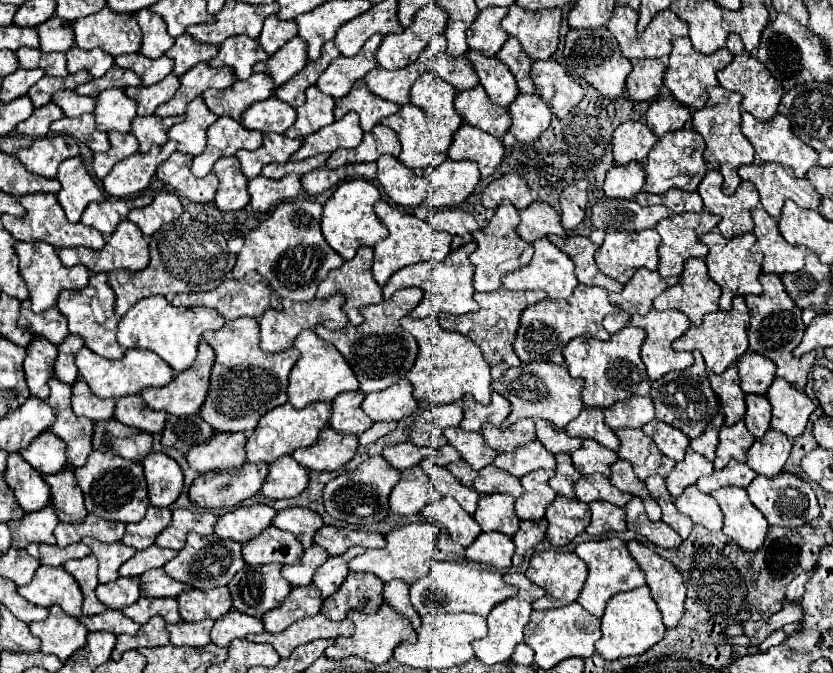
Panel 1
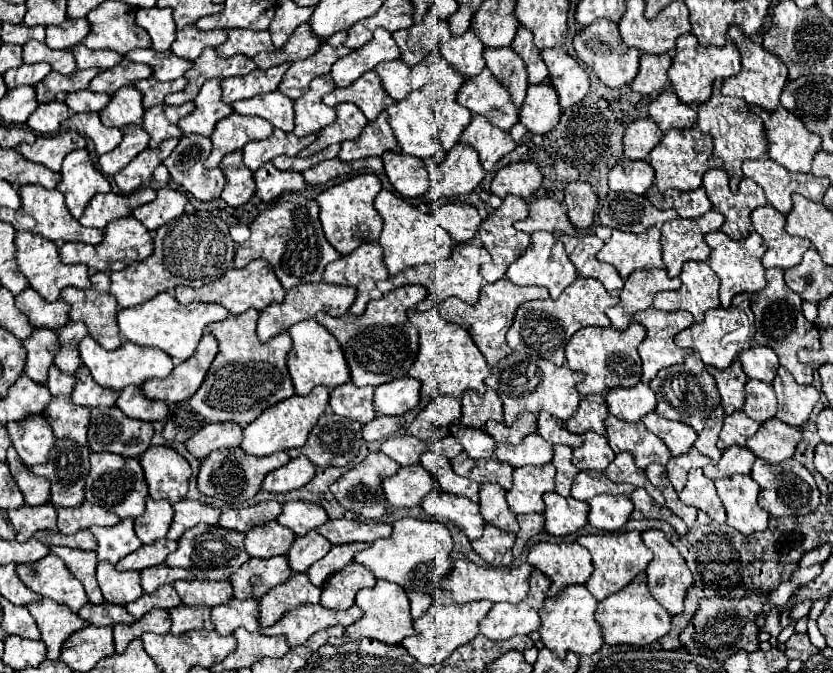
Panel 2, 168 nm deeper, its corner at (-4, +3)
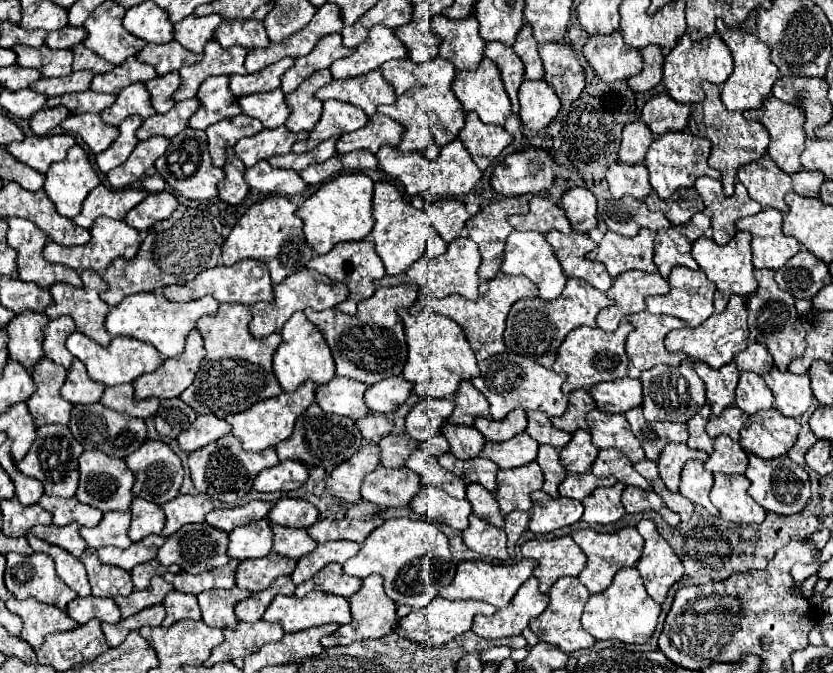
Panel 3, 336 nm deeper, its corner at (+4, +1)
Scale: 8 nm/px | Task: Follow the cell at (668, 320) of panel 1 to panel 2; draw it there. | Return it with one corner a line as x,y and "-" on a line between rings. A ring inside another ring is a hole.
653,307
639,311
633,315
637,323
647,329
645,341
639,345
639,357
643,361
643,375
641,381
649,383
659,369
683,363
685,355
691,353
689,349
681,349
673,343
675,335
685,327
693,325
693,317
687,311
657,311

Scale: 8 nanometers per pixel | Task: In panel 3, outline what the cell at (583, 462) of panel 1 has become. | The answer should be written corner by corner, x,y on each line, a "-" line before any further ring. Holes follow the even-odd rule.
581,429
581,431
575,431
571,443
561,449
559,459
569,473
587,473
595,463
597,455
599,455
599,449
591,443
591,435

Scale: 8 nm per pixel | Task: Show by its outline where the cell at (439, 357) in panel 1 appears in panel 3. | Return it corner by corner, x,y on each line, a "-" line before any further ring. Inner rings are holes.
425,307
415,317
409,315
407,309
399,309
399,317
403,319
409,345
409,357
403,369
403,377
413,383
415,394
419,398
451,397
461,381
469,381
479,375
475,355
465,339
463,329
455,321
431,311
431,307

